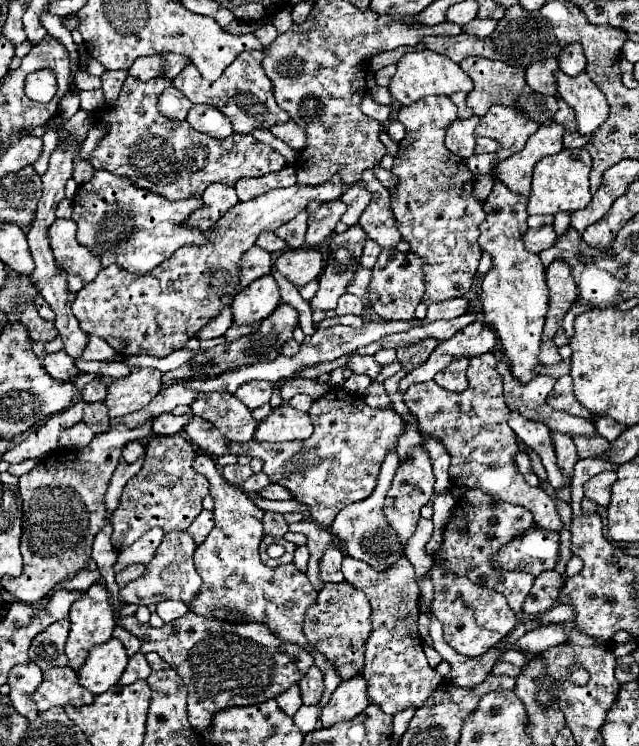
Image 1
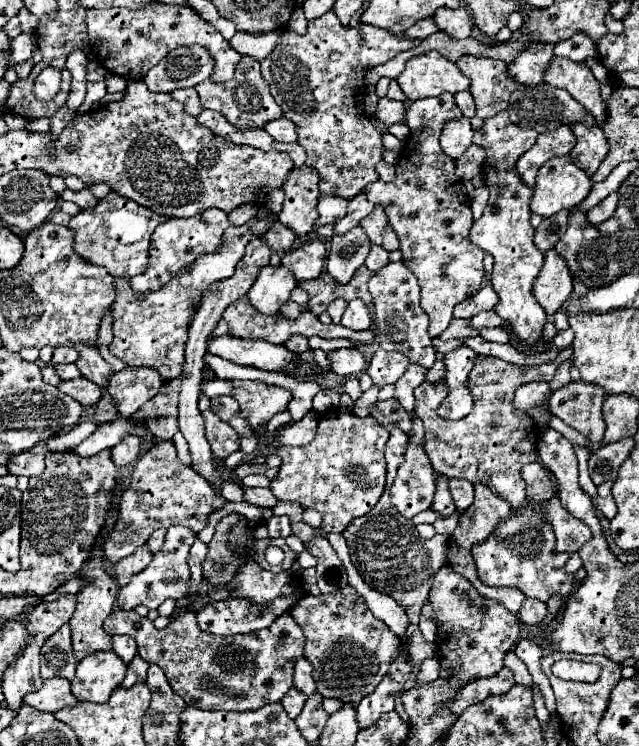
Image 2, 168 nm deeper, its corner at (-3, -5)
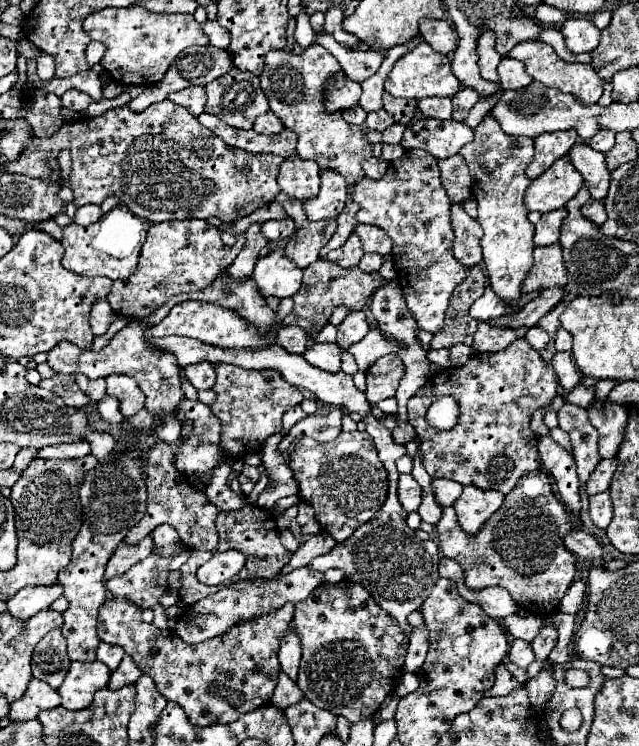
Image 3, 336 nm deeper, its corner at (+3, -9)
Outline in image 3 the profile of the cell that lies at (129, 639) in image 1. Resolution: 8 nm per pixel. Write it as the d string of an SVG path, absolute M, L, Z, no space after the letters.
M100 643L96 649L96 659L102 661L104 665L108 665L110 671L114 671L120 665L122 657L124 657L124 651L120 647L114 647L108 643Z

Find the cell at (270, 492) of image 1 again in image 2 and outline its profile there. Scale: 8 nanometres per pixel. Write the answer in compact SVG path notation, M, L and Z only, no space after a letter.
M244 489L244 499L252 505L268 507L268 509L272 509L278 503L278 499L270 489Z

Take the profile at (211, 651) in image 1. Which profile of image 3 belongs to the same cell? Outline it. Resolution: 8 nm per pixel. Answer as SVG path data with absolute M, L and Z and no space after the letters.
M110 597L100 607L98 637L104 643L122 647L136 661L140 671L154 679L156 689L166 701L178 703L192 725L206 727L232 723L240 715L270 701L280 673L280 639L286 635L292 615L294 605L286 603L278 613L254 617L254 621L240 621L240 625L234 625L222 637L188 645L178 639L174 631L160 631L152 623L144 623L142 609L130 605L130 601Z

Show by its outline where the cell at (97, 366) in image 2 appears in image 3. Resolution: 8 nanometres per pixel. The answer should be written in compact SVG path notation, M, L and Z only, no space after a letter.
M76 375L76 383L88 395L88 399L92 403L102 401L102 397L106 395L106 381L104 379L88 379L84 375Z

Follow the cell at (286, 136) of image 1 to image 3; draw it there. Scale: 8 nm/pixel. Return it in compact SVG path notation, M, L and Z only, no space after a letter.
M272 111L256 117L256 121L254 121L254 131L256 131L256 133L266 133L266 135L270 135L270 133L280 133L282 129L284 129L282 121L280 121Z

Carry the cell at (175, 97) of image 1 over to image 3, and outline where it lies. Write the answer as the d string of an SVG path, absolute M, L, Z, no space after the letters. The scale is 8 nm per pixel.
M186 87L178 93L170 93L168 99L174 101L176 105L186 107L192 115L200 115L206 105L206 91L204 87Z

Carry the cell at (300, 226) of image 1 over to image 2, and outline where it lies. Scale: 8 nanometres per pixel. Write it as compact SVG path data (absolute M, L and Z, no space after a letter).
M306 165L292 169L288 179L284 181L286 201L282 211L278 213L278 221L292 229L300 241L308 241L314 231L318 217L318 181L318 173L308 169Z

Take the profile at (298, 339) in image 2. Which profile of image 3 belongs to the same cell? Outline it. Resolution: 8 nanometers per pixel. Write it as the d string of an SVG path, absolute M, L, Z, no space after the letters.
M284 325L278 331L278 345L282 345L286 351L302 355L306 351L306 331L294 325Z

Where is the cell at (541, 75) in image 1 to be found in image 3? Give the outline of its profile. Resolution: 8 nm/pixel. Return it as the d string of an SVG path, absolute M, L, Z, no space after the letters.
M502 57L498 65L498 75L500 75L500 85L502 89L522 89L532 83L532 77L526 73L524 63L512 57Z

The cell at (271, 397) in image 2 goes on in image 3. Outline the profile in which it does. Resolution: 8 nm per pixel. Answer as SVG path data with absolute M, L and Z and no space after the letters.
M216 363L214 369L216 369L216 383L212 391L216 393L216 401L214 405L210 405L210 409L216 413L216 417L222 423L220 429L222 453L226 453L226 457L230 459L260 453L262 441L266 441L266 437L282 429L282 415L290 407L302 401L302 391L286 383L282 375L274 371L266 371L266 369L250 371L226 363Z

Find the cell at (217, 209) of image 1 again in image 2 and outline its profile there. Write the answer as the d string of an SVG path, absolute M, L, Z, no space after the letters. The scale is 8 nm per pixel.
M206 209L204 213L198 213L190 219L172 219L156 227L152 233L152 245L150 245L150 263L148 269L142 275L130 277L130 285L136 293L144 291L156 291L162 285L166 285L182 267L188 267L198 255L212 253L222 243L224 229L230 227L228 213L222 209Z

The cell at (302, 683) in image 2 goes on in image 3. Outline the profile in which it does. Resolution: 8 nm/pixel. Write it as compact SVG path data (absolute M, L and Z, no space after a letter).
M292 621L290 627L288 627L286 637L280 641L280 651L278 651L280 667L286 675L290 675L290 679L296 679L296 675L298 675L300 655L302 655L302 647L300 647L298 635L294 633L294 621Z

